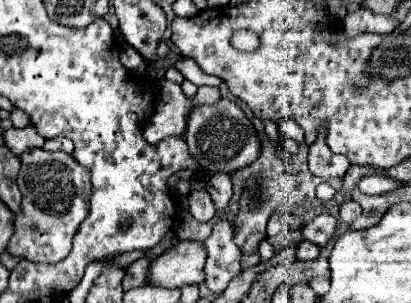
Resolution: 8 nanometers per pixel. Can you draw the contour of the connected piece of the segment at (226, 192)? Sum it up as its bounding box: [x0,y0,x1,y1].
[206,173,232,215]

